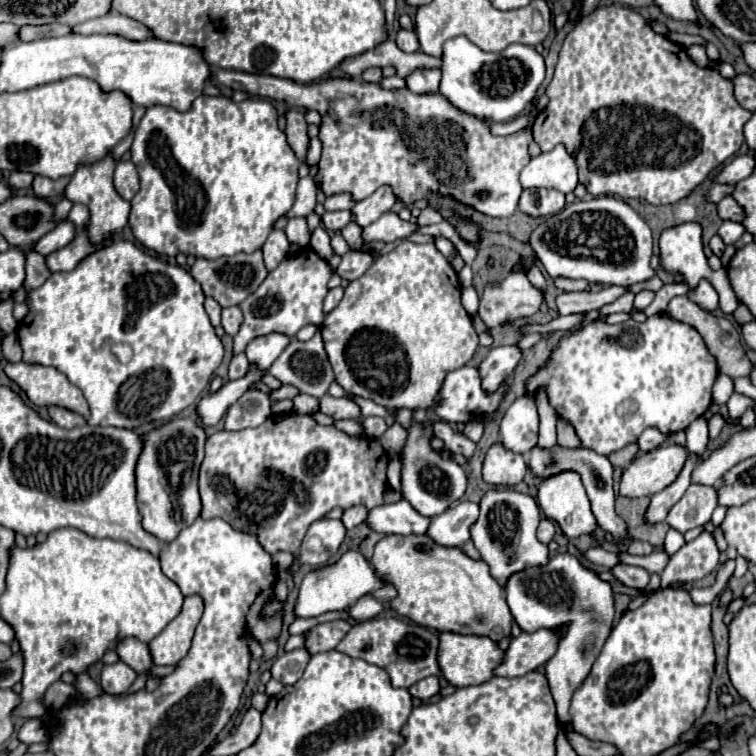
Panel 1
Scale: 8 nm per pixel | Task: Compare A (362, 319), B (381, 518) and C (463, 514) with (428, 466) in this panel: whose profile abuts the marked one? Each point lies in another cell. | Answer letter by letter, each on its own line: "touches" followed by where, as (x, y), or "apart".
A: touches (422, 408)
B: touches (415, 508)
C: touches (443, 510)

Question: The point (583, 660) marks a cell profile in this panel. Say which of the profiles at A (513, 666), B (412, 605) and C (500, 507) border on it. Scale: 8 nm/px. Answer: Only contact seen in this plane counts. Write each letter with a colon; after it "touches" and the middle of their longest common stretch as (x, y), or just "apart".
A: touches (559, 640)
B: touches (508, 605)
C: touches (525, 569)

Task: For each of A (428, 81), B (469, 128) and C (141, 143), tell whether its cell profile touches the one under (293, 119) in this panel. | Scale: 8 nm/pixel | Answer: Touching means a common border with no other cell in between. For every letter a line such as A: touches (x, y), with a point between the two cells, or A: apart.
A: apart
B: touches (296, 108)
C: touches (291, 148)

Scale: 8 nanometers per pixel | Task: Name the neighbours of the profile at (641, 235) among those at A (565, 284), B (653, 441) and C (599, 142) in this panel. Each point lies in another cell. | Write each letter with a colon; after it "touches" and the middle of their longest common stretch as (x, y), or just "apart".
A: touches (573, 278)
B: apart
C: touches (609, 195)

